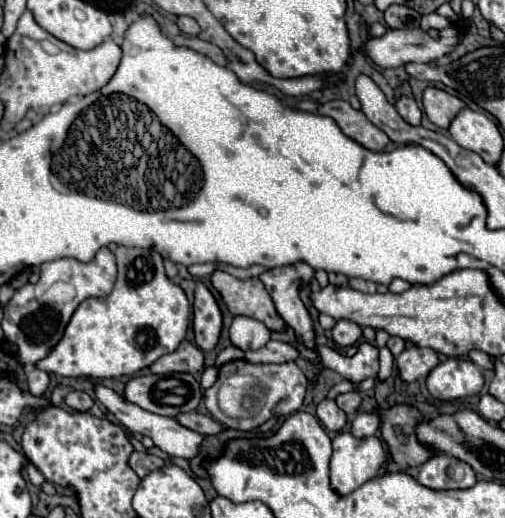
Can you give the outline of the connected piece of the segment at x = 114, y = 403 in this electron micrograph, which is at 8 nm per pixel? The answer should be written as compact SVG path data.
M96 386L96 398L130 430L130 432L138 432L142 436L150 436L154 440L154 444L166 452L168 456L178 456L178 458L194 458L204 442L204 436L190 430L190 428L182 428L182 424L178 424L178 420L174 418L164 418L164 416L158 416L158 414L152 414L152 412L146 412L142 408L138 408L136 404L130 404L126 402L122 396L118 396L114 390L106 388L106 386Z

